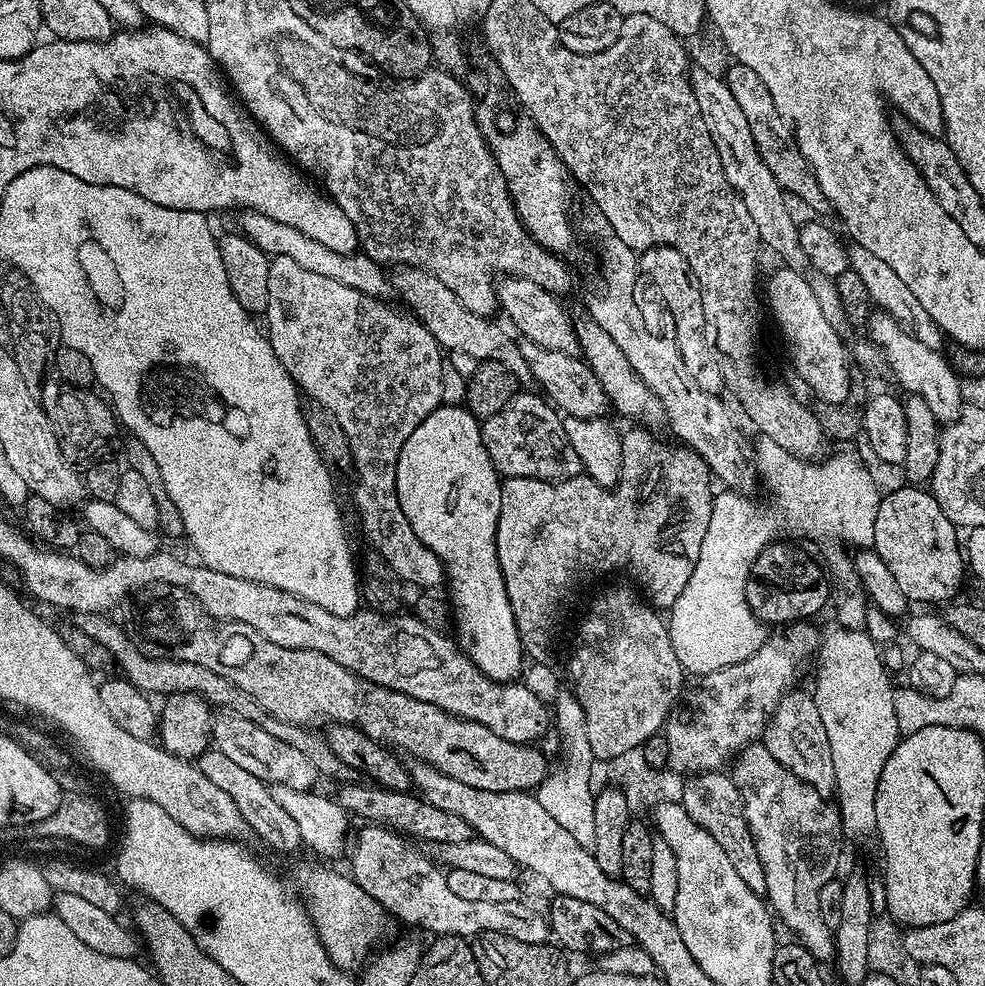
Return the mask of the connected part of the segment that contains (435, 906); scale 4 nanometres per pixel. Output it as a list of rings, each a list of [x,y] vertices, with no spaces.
[[[364,826],[364,829],[356,836],[356,845],[351,845],[352,869],[350,875],[362,890],[383,905],[385,911],[391,912],[400,920],[405,920],[408,924],[417,924],[420,928],[432,932],[436,936],[462,936],[473,938],[472,936],[483,937],[485,934],[495,934],[498,936],[509,936],[525,946],[544,946],[550,940],[550,925],[543,915],[540,916],[531,908],[524,904],[523,899],[514,902],[473,902],[466,898],[453,894],[448,885],[447,875],[431,859],[415,852],[409,841],[398,835],[386,826]]]

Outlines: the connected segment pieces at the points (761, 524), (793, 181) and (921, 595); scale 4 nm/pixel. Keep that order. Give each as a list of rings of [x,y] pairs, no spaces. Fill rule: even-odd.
[[[724,490],[728,492],[717,491],[712,501],[712,513],[710,514],[710,526],[706,530],[706,538],[702,542],[702,554],[698,558],[698,562],[694,566],[694,574],[690,578],[690,582],[686,582],[686,590],[682,590],[682,594],[677,598],[675,604],[670,609],[670,619],[667,621],[668,632],[672,636],[672,645],[678,654],[678,662],[684,667],[685,673],[694,674],[693,677],[699,678],[710,674],[714,670],[722,670],[722,666],[734,666],[734,662],[742,662],[746,658],[750,658],[750,654],[754,654],[759,650],[766,639],[765,625],[756,617],[750,610],[748,599],[746,598],[746,586],[748,585],[748,578],[752,574],[752,567],[758,558],[758,554],[762,554],[762,550],[767,544],[773,543],[774,536],[772,536],[772,520],[755,504],[752,500],[747,500],[744,496],[739,496],[738,493],[732,492],[736,490]]]
[[[729,63],[726,79],[730,86],[730,94],[738,101],[738,106],[742,106],[742,114],[746,114],[746,122],[750,122],[750,134],[754,134],[754,142],[758,146],[758,154],[762,154],[762,162],[770,166],[770,174],[779,182],[785,193],[797,196],[808,208],[813,208],[816,212],[829,211],[830,203],[820,192],[818,178],[810,166],[808,159],[800,152],[800,147],[796,145],[796,138],[793,129],[782,113],[777,110],[774,98],[770,96],[770,90],[766,88],[766,82],[750,70],[750,66],[745,64]]]
[[[903,486],[897,492],[881,495],[878,506],[878,518],[874,518],[874,542],[872,548],[875,549],[883,562],[886,562],[895,581],[898,582],[899,589],[905,592],[905,597],[909,602],[921,600],[924,606],[943,605],[951,601],[952,596],[960,588],[960,583],[966,576],[966,556],[962,551],[962,540],[956,537],[958,528],[950,522],[943,514],[942,507],[935,500],[931,491],[920,486]]]

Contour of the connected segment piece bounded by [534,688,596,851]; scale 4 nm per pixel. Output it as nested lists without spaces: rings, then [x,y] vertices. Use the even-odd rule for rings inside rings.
[[[564,688],[557,694],[555,702],[552,702],[552,708],[554,728],[557,728],[559,734],[562,735],[560,760],[558,766],[555,765],[549,771],[547,778],[535,789],[534,795],[554,822],[569,831],[580,846],[591,851],[595,841],[595,791],[590,780],[592,766],[595,766],[596,759],[593,751],[590,750],[590,740],[586,737],[585,715],[576,696],[568,688]]]

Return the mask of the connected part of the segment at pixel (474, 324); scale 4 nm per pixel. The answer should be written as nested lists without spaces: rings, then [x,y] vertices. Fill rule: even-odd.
[[[404,266],[397,272],[400,273],[391,277],[393,289],[404,295],[405,302],[412,307],[410,310],[415,319],[424,324],[426,330],[430,330],[430,334],[440,343],[441,349],[452,354],[455,352],[468,354],[478,362],[497,360],[502,362],[502,366],[506,366],[506,370],[510,370],[516,375],[517,381],[532,380],[532,371],[524,357],[523,347],[519,343],[515,344],[495,324],[495,319],[479,316],[466,310],[466,306],[462,306],[458,302],[454,290],[442,286],[442,282],[438,282],[438,278],[434,278],[428,272],[423,272],[420,268]]]

